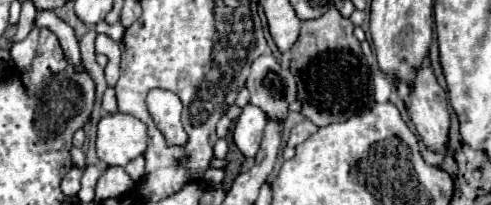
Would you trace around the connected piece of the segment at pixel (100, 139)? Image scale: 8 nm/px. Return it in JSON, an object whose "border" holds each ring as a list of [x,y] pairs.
{"border":[[[106,114],[98,122],[96,156],[106,166],[126,166],[146,152],[146,126],[130,114]]]}

